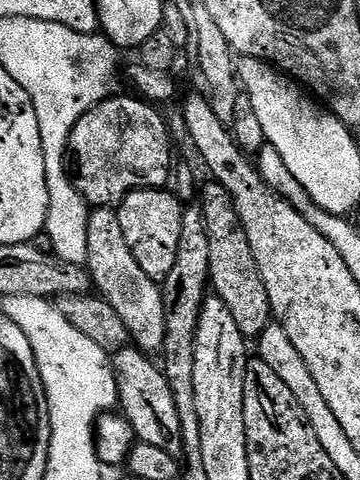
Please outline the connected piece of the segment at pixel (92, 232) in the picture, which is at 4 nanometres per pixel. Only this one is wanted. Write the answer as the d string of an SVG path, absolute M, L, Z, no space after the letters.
M95 207L89 215L89 247L87 248L87 263L85 266L91 275L94 288L98 296L107 301L117 315L121 315L121 323L125 323L127 336L138 348L148 355L160 352L165 343L165 303L163 302L162 288L137 264L133 259L133 251L129 251L129 243L125 243L125 234L121 232L121 219L118 212L111 207Z

